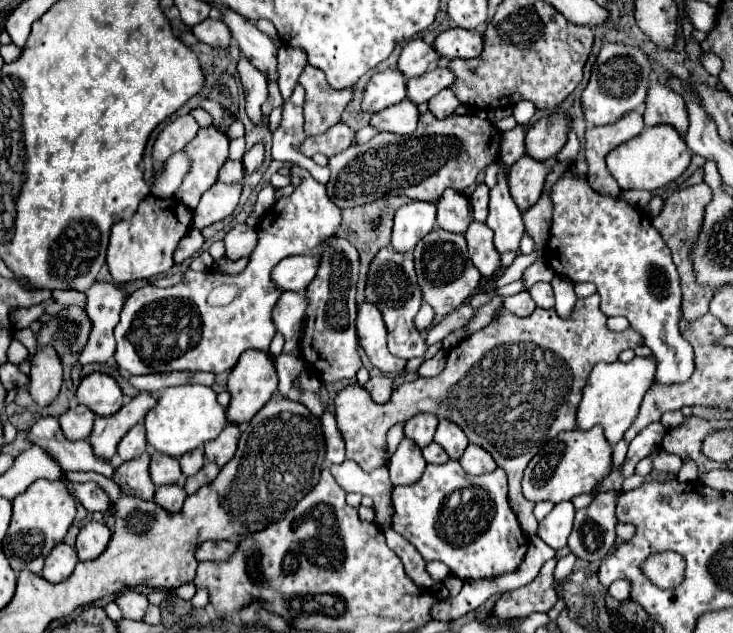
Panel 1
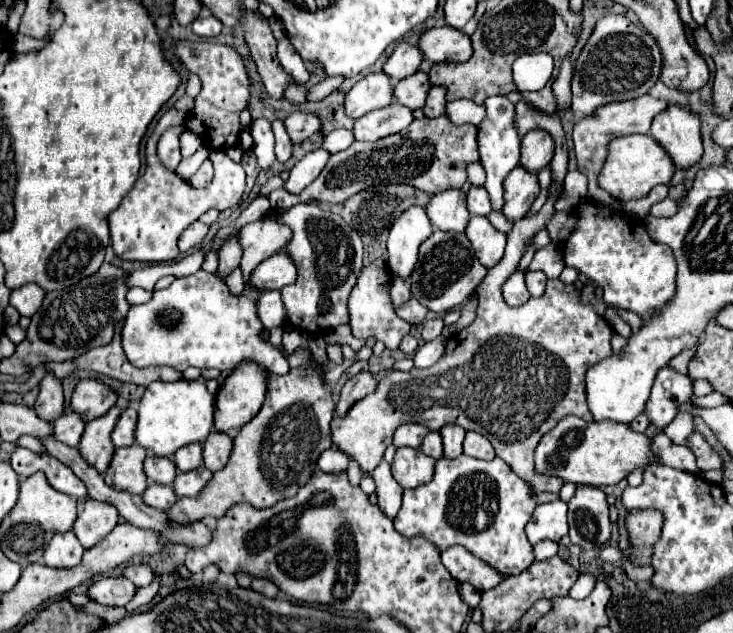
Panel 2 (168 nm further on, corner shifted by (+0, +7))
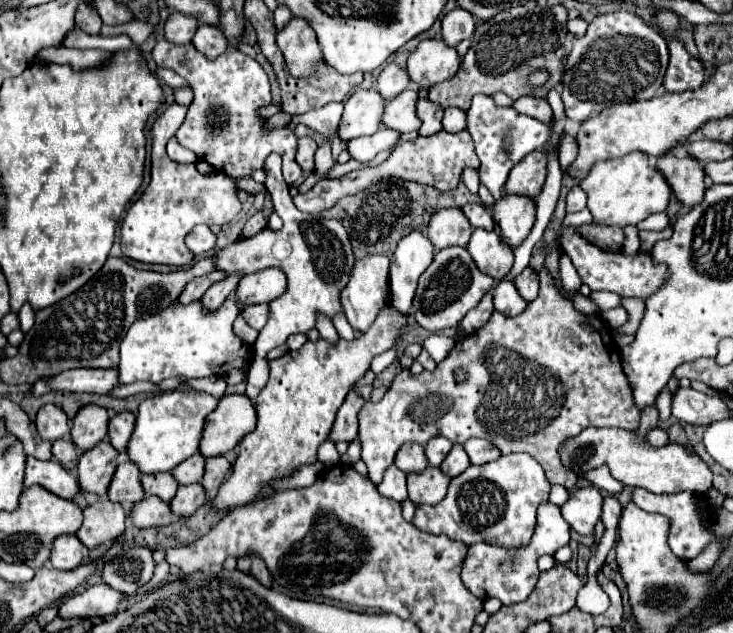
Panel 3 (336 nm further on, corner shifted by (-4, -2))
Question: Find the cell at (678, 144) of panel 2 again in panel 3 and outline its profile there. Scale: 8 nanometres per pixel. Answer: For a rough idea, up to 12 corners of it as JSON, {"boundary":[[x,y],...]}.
{"boundary":[[658,157],[656,169],[684,207],[704,199],[704,169],[690,157]]}

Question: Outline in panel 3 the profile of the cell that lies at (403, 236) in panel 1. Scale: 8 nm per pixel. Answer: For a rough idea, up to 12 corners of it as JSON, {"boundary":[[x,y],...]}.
{"boundary":[[418,231],[398,243],[388,275],[390,305],[410,313],[434,247]]}

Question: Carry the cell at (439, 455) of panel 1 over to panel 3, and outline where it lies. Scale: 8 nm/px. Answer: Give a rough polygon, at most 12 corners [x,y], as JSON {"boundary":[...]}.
{"boundary":[[434,437],[426,443],[426,457],[438,467],[452,449],[452,441]]}

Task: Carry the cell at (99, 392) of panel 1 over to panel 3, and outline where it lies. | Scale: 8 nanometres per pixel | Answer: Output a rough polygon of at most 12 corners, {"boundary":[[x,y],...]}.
{"boundary":[[98,405],[78,411],[72,441],[88,451],[108,433],[108,411]]}

